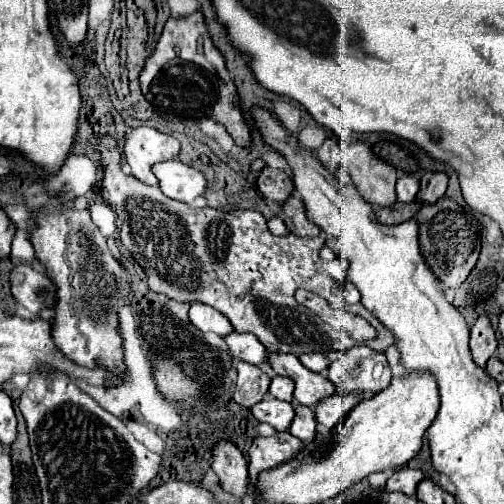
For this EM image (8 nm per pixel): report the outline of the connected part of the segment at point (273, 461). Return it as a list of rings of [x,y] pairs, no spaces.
[[[277,432],[275,436],[269,436],[269,438],[257,436],[249,448],[251,484],[255,484],[257,474],[261,470],[269,470],[269,468],[289,460],[301,446],[303,446],[301,440],[297,440],[289,432]]]

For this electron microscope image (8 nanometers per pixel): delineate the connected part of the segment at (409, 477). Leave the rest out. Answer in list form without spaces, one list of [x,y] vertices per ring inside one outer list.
[[[401,468],[397,472],[393,472],[387,480],[387,490],[393,492],[405,492],[409,496],[415,496],[415,488],[417,484],[423,480],[423,472],[421,470],[413,470],[413,468]]]

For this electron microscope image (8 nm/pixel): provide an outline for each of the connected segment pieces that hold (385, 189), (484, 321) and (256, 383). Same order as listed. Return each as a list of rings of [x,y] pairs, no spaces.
[[[355,142],[347,146],[343,152],[343,164],[347,166],[347,172],[361,192],[363,198],[367,198],[371,204],[389,206],[395,198],[395,182],[397,182],[397,170],[379,160],[371,146],[365,142]]]
[[[483,314],[475,320],[473,328],[471,328],[471,352],[473,352],[473,360],[479,366],[485,366],[485,362],[495,354],[497,350],[497,338],[495,338],[495,330],[489,322],[489,316]]]
[[[237,362],[237,382],[235,382],[233,400],[245,408],[251,408],[259,400],[263,400],[263,396],[269,390],[269,382],[271,382],[269,376],[257,366],[247,362]]]

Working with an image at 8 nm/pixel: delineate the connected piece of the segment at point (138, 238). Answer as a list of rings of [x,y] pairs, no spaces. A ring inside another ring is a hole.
[[[103,138],[103,188],[101,194],[105,202],[117,212],[121,220],[121,242],[133,254],[133,258],[143,266],[147,274],[149,288],[167,298],[179,302],[199,300],[203,304],[213,306],[221,314],[229,318],[237,332],[249,332],[259,338],[259,342],[269,352],[291,352],[295,356],[303,352],[329,352],[339,350],[345,352],[361,342],[349,338],[345,332],[333,330],[323,320],[315,318],[315,314],[295,302],[295,290],[305,288],[323,296],[331,302],[337,296],[337,284],[323,272],[323,262],[319,258],[319,250],[325,246],[321,236],[317,238],[299,238],[299,236],[273,236],[267,228],[267,220],[261,212],[255,210],[235,210],[235,212],[219,212],[213,208],[191,208],[183,202],[167,198],[157,186],[147,186],[137,178],[125,174],[121,170],[121,152],[113,138]]]

